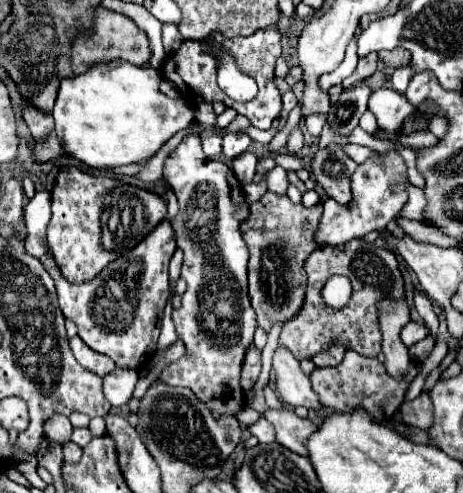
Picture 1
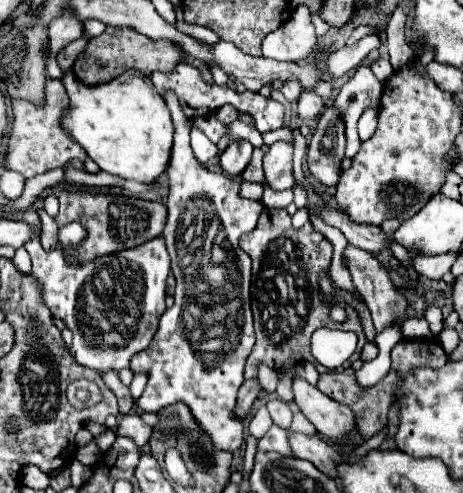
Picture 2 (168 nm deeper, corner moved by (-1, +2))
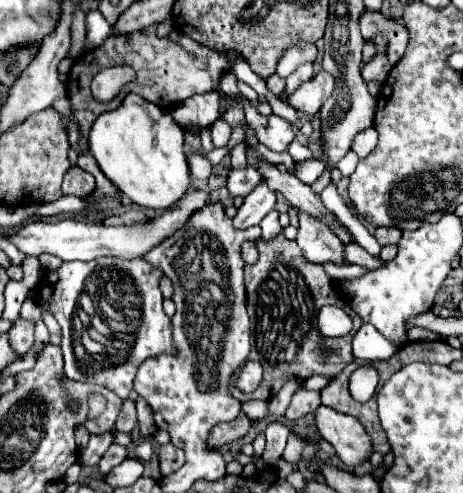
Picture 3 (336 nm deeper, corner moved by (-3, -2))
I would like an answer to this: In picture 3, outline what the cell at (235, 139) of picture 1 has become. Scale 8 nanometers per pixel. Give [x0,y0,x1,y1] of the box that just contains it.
[228,166,260,198]

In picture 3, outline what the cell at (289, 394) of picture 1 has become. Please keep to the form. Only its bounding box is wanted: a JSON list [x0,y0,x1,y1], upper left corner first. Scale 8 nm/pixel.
[316,406,374,470]

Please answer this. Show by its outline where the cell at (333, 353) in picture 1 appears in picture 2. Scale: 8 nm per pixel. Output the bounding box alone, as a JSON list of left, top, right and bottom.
[240,208,366,378]

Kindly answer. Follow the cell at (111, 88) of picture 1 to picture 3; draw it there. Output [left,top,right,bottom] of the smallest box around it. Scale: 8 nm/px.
[88,94,190,210]

